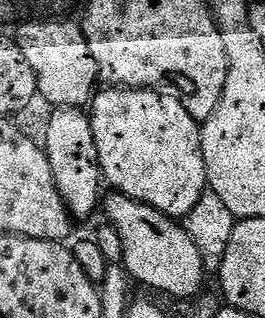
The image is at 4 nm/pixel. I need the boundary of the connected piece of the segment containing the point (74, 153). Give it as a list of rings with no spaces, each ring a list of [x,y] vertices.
[[[59,110],[53,115],[46,128],[46,138],[43,138],[42,144],[50,160],[55,187],[73,219],[92,218],[96,210],[98,214],[102,206],[102,194],[99,192],[104,181],[100,171],[97,144],[94,143],[91,119],[77,110]]]

